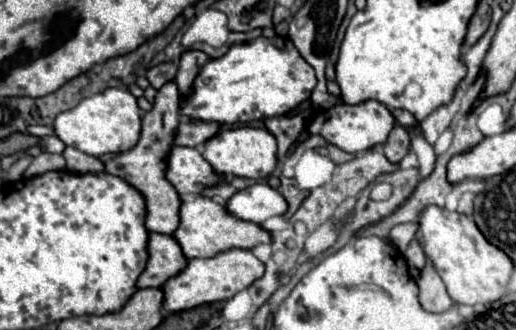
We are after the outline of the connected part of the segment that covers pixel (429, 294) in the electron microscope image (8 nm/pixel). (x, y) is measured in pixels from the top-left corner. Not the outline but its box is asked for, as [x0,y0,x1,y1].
[418,260,454,312]

